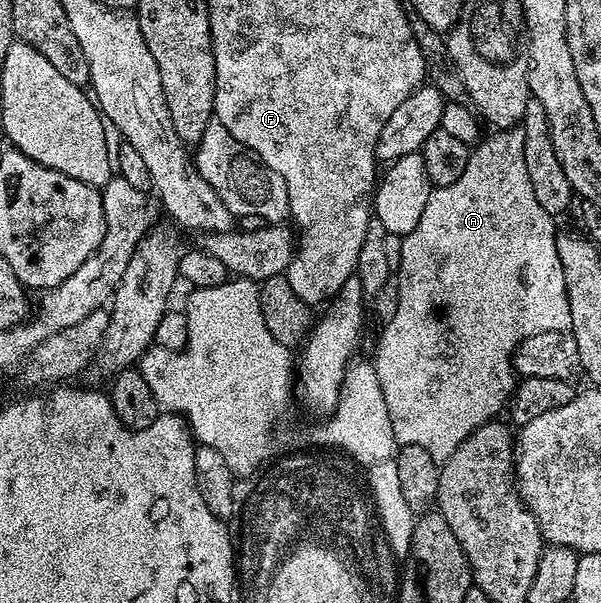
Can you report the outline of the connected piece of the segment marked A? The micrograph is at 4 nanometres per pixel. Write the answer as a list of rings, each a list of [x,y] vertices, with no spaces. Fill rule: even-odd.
[[[520,126],[494,130],[487,134],[472,148],[467,169],[459,176],[459,181],[451,181],[446,187],[433,187],[423,208],[423,217],[419,225],[404,235],[401,241],[399,265],[395,268],[395,287],[397,283],[397,308],[393,311],[393,320],[381,331],[381,340],[377,343],[375,366],[379,373],[379,386],[383,388],[383,397],[387,401],[387,413],[391,413],[391,429],[401,445],[419,445],[431,453],[438,465],[444,463],[451,453],[468,435],[484,423],[496,420],[508,404],[515,386],[513,370],[513,351],[535,333],[548,331],[569,331],[571,325],[571,305],[567,301],[567,285],[563,277],[562,265],[557,253],[557,236],[554,216],[539,205],[535,198],[535,189],[531,189],[531,177],[527,177],[527,161],[523,157],[525,135]]]

